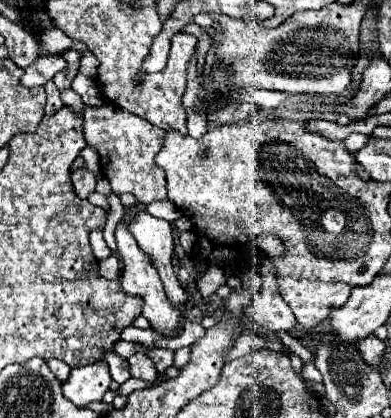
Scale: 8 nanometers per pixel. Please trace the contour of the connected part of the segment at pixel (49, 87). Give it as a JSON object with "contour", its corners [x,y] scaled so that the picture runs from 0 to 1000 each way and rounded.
{"contour":[[[125,191],[120,201],[115,201],[115,215],[120,215],[120,254],[115,254],[115,273],[136,273],[136,268],[146,268],[156,254],[161,254],[161,244],[156,244],[156,220],[146,215],[146,206],[136,201],[136,191]]]}

